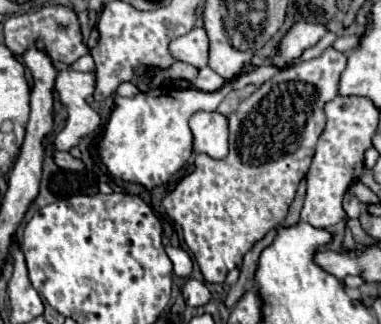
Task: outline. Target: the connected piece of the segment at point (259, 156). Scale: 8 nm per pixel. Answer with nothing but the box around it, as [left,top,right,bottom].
[163,46,347,284]

